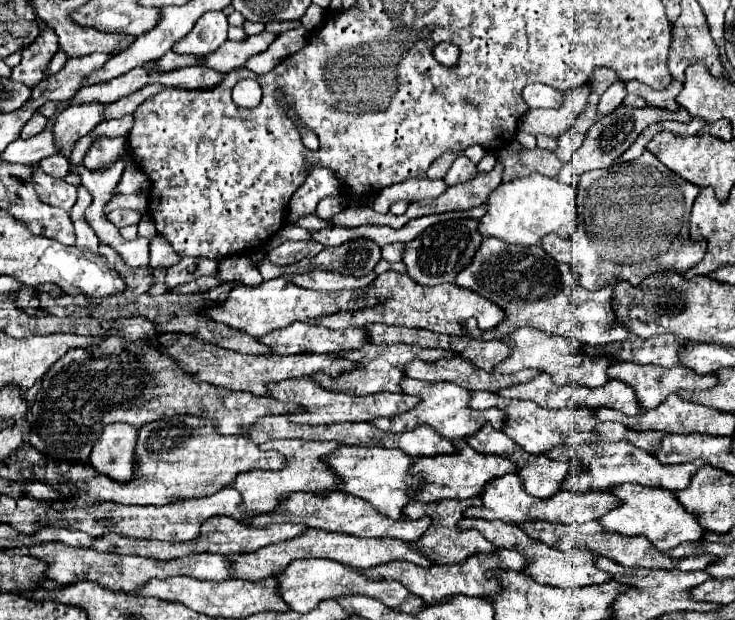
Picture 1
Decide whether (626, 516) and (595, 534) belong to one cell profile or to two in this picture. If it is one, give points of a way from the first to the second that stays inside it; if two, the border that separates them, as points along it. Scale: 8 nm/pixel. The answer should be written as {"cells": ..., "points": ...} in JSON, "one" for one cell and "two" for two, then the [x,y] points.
{"cells":"two","points":[[598,520],[602,528],[608,532],[627,537],[643,536],[652,543],[654,548],[666,553]]}

